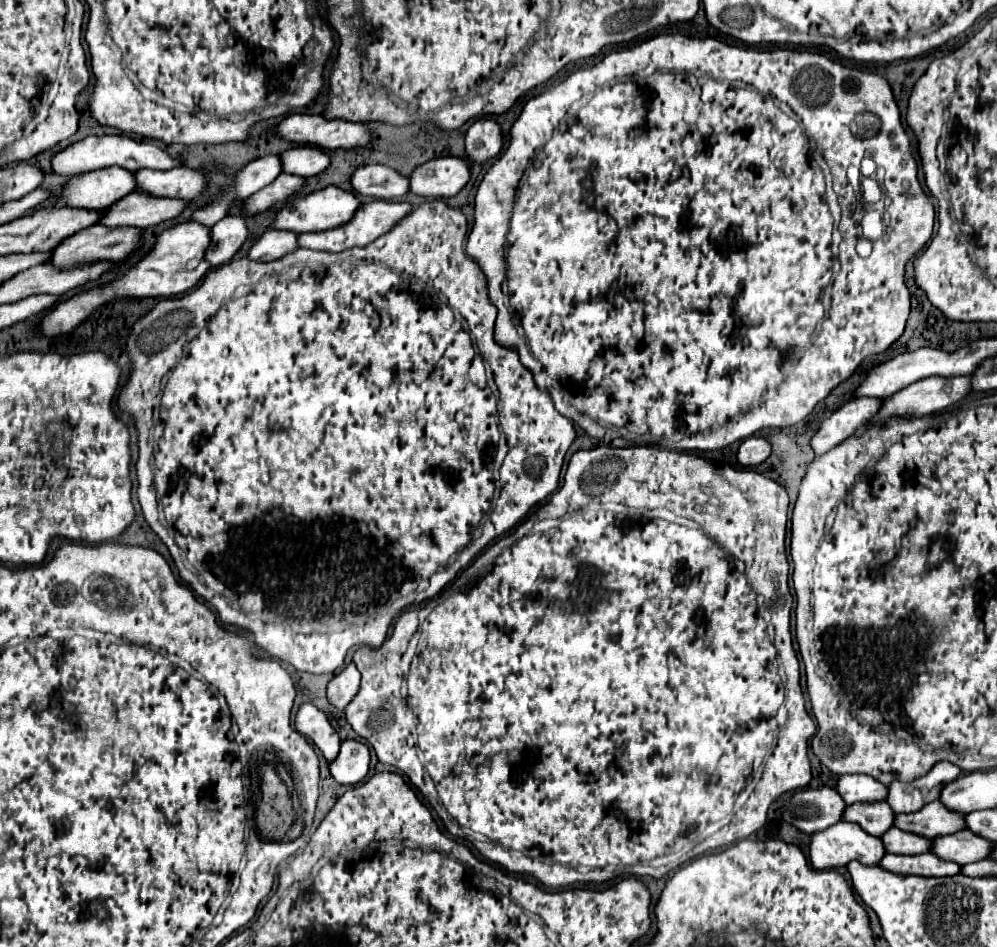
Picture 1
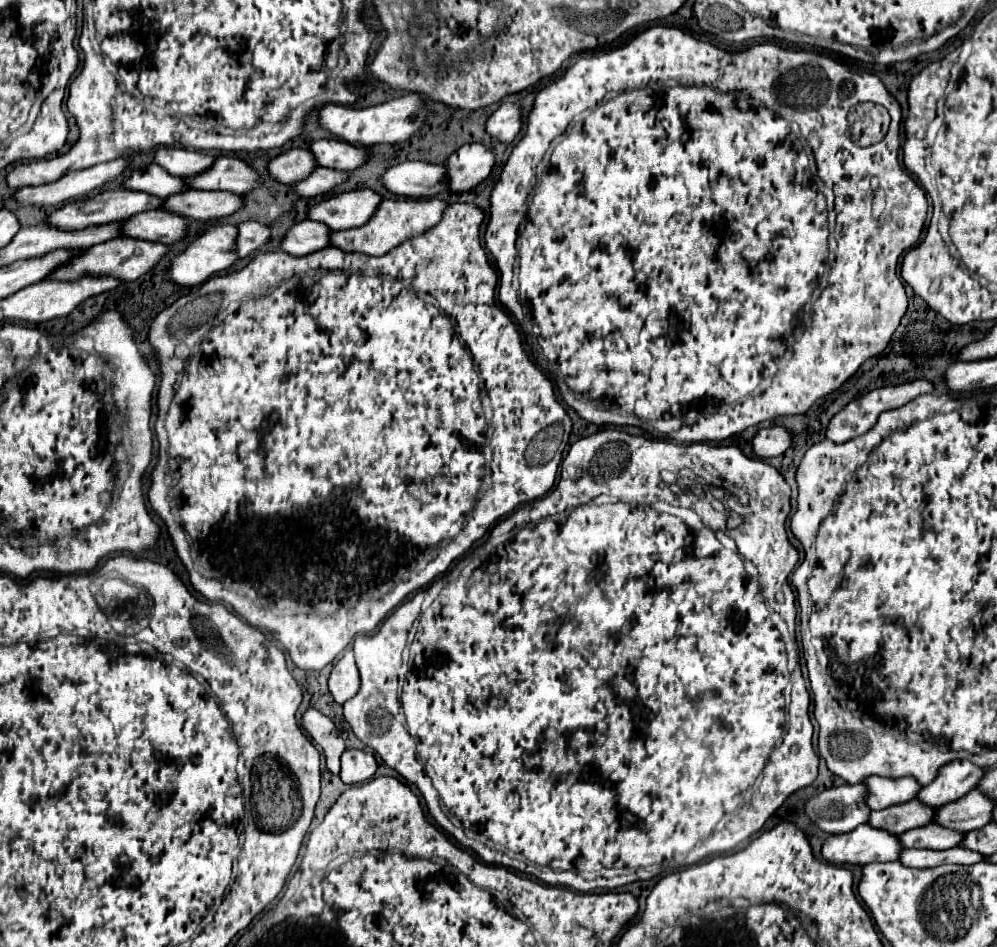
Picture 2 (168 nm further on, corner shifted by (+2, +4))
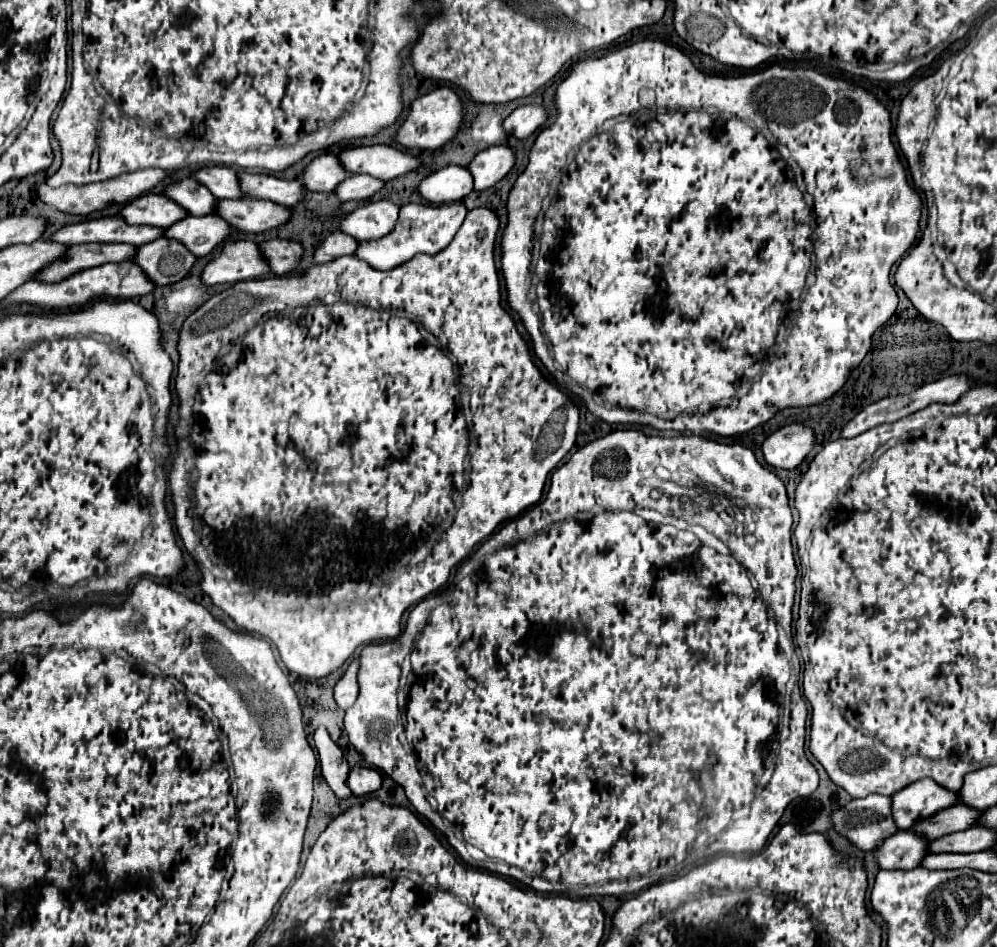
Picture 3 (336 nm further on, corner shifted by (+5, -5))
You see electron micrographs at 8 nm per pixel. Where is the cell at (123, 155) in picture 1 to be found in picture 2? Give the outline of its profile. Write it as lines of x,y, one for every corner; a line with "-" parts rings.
160,146
154,150
152,160
154,160
154,164
162,166
172,176
186,178
190,174
198,174
198,172
204,172
206,168
210,168
210,164
214,162
214,156
202,154
196,150

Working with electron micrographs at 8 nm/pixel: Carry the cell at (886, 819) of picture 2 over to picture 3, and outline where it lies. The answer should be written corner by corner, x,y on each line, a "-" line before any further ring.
955,805
955,809
943,809
943,813
937,813
937,817
931,817
931,821
915,825
915,833
927,833
927,837
931,837
933,841
943,835
965,831
977,825
979,817
981,817
979,809
973,809
969,805

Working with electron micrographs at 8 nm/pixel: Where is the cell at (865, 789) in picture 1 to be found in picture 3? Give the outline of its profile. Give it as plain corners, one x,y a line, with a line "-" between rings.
921,779
893,797
893,817
899,829
911,829
919,819
929,819
937,811
943,811
947,807
959,805
961,797
955,791
945,789
943,785
931,781
931,779

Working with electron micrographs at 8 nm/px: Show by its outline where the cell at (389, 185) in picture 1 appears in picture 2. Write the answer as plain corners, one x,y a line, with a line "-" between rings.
400,162
380,176
384,188
396,196
408,198
424,198
434,196
446,190
446,168
442,164
426,164
426,162

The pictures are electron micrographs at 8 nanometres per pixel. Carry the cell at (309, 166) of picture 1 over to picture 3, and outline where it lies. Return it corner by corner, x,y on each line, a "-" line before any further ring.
391,145
353,147
341,151
341,163
351,173
367,173
391,181
421,167
421,159

